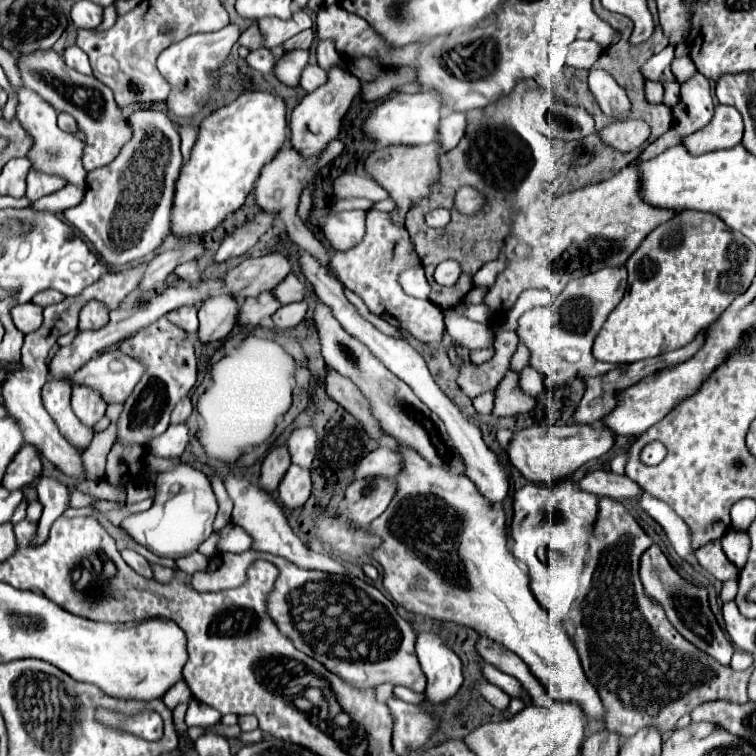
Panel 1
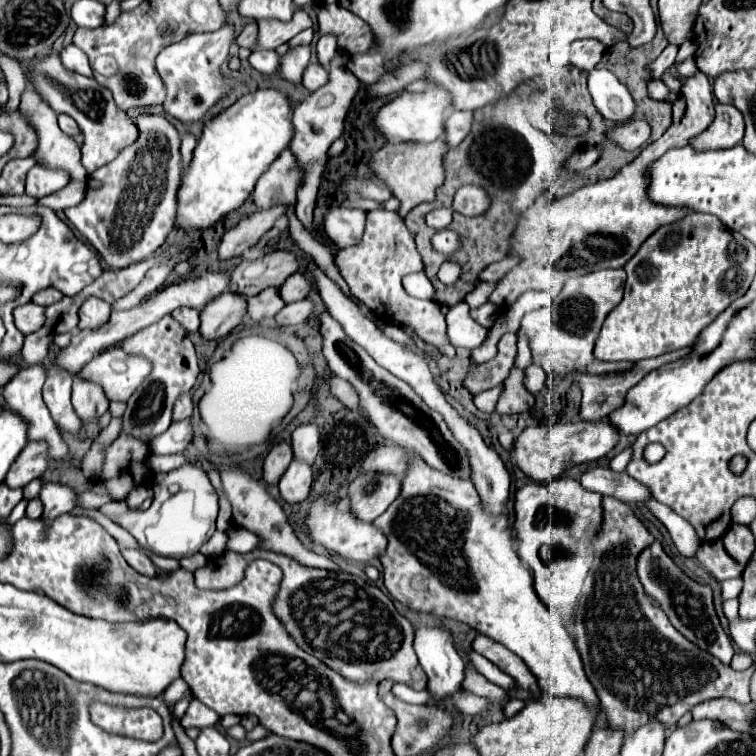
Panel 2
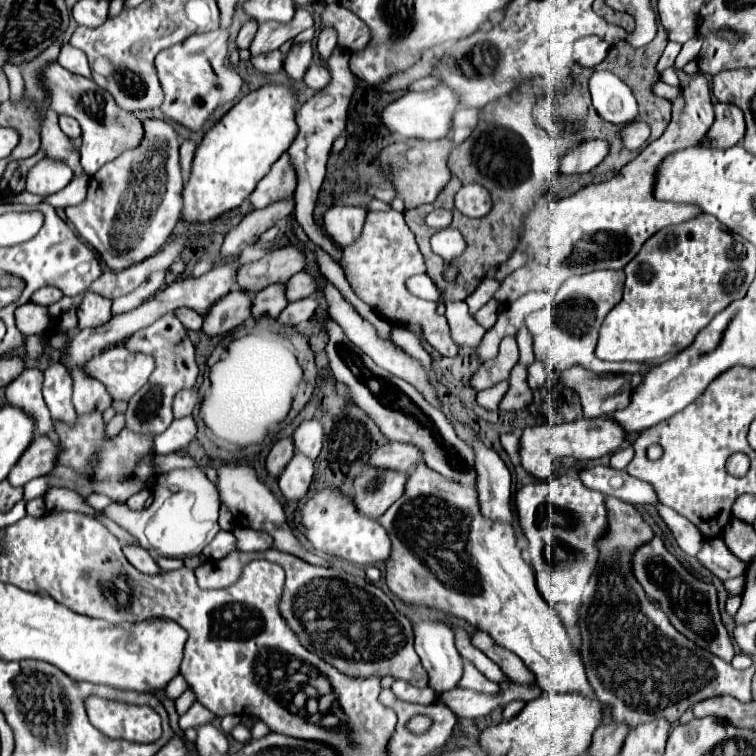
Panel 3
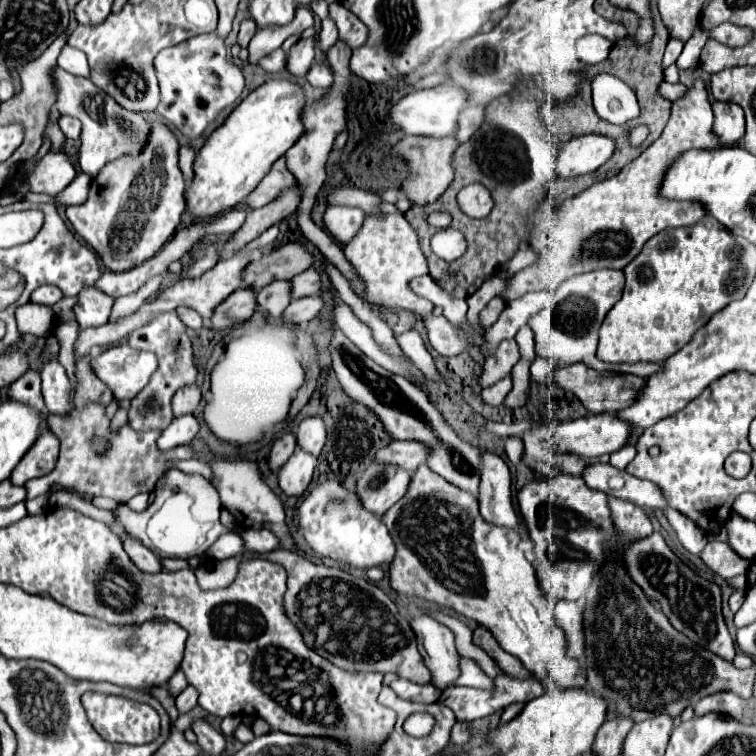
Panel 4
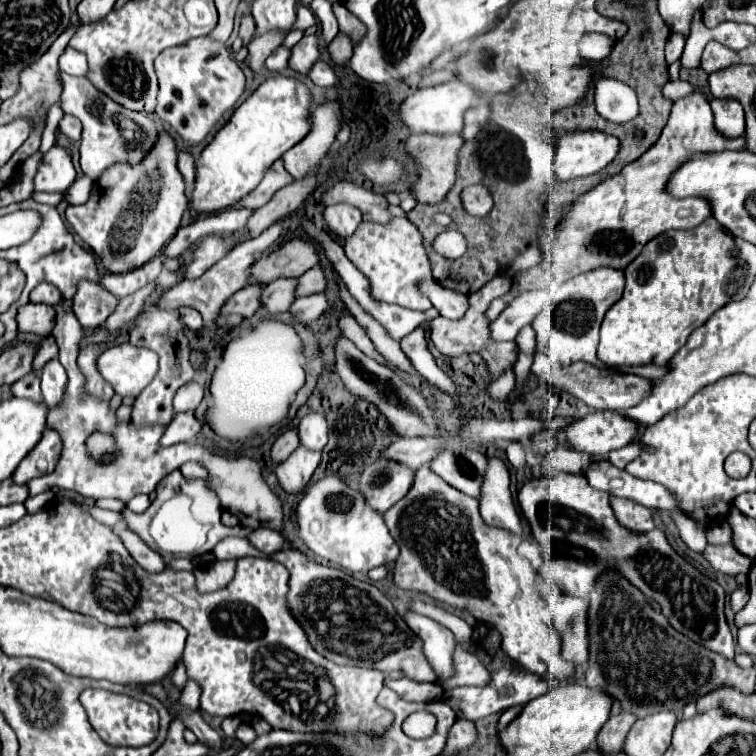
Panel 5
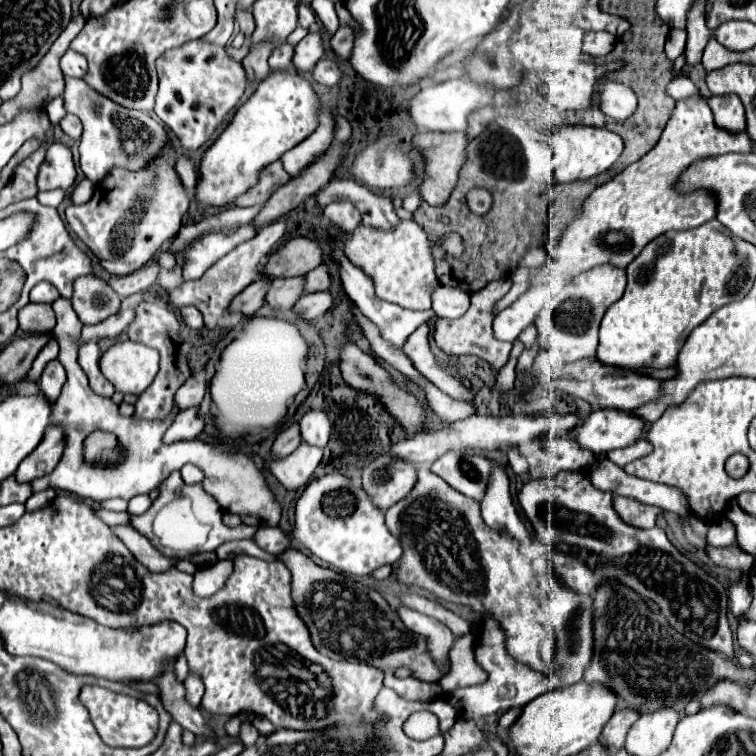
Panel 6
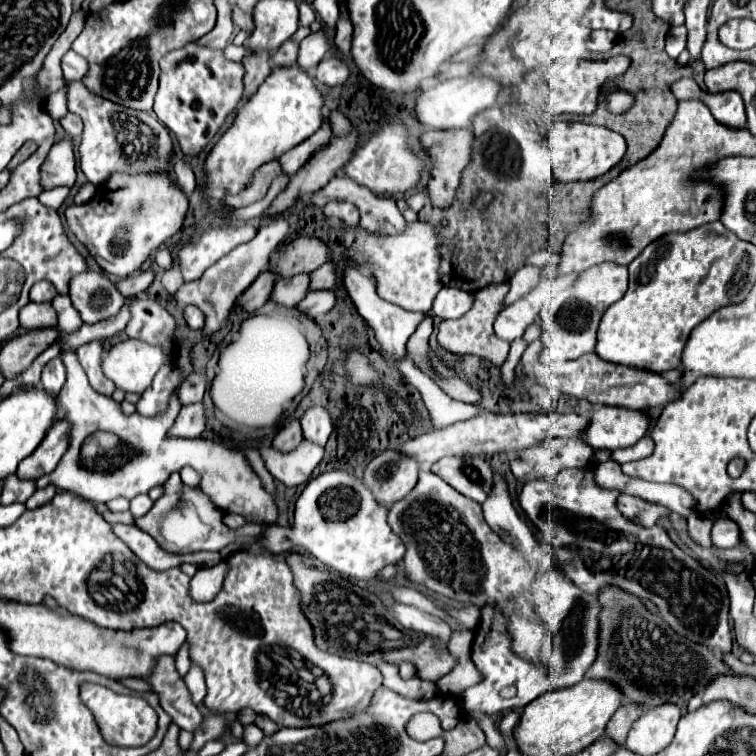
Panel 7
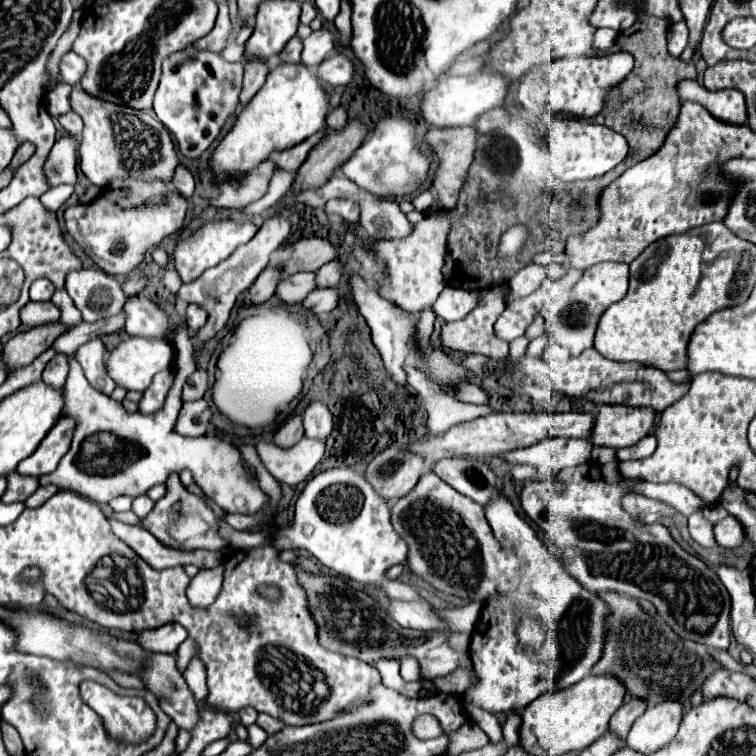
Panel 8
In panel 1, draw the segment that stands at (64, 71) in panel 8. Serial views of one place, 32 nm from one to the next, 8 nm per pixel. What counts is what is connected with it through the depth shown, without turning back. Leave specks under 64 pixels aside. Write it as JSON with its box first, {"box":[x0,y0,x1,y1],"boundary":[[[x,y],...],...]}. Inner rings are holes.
{"box":[62,46,92,74],"boundary":[[[68,46],[68,48],[64,50],[62,58],[64,58],[64,62],[66,62],[72,70],[78,70],[78,72],[82,72],[82,74],[92,74],[92,68],[90,68],[90,64],[88,64],[88,56],[86,56],[86,52],[82,52],[78,46]]]}

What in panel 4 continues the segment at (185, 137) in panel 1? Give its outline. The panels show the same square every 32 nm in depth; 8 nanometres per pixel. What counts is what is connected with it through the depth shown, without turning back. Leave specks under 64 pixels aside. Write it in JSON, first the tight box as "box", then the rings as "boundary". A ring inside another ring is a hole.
{"box":[180,146,194,186],"boundary":[[[182,146],[180,148],[180,170],[184,174],[184,180],[186,180],[186,186],[192,184],[192,176],[194,176],[194,170],[192,170],[192,164],[194,164],[194,150],[190,146]]]}

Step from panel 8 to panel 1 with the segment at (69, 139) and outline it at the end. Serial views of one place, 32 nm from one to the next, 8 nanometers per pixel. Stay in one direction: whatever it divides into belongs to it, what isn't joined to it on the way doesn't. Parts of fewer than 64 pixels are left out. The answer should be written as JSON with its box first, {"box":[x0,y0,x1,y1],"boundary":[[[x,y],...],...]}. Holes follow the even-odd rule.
{"box":[26,170,66,200],"boundary":[[[30,170],[28,172],[28,188],[26,188],[26,196],[30,200],[38,200],[42,196],[48,196],[60,188],[66,186],[66,180],[62,176],[56,176],[56,174],[46,174],[46,172],[40,172],[40,170]]]}

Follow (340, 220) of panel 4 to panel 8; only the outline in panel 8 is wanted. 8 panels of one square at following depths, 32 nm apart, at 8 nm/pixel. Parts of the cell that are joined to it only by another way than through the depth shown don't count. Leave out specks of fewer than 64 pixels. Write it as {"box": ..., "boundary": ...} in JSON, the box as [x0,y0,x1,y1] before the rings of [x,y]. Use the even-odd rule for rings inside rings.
{"box":[326,198,360,224],"boundary":[[[350,198],[328,200],[326,202],[326,212],[328,214],[338,214],[348,224],[358,224],[358,220],[360,220],[360,206],[358,206],[356,200],[350,200]]]}

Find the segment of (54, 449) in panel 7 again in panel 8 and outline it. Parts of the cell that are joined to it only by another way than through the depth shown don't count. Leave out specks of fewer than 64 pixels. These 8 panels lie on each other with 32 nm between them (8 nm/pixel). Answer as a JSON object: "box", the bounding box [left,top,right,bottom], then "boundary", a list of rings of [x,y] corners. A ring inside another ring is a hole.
{"box":[16,416,76,476],"boundary":[[[62,416],[60,424],[56,424],[56,428],[52,428],[52,432],[40,442],[36,452],[32,456],[24,458],[16,470],[26,476],[42,476],[42,474],[56,470],[62,456],[70,448],[74,428],[76,428],[76,420],[72,416]]]}

